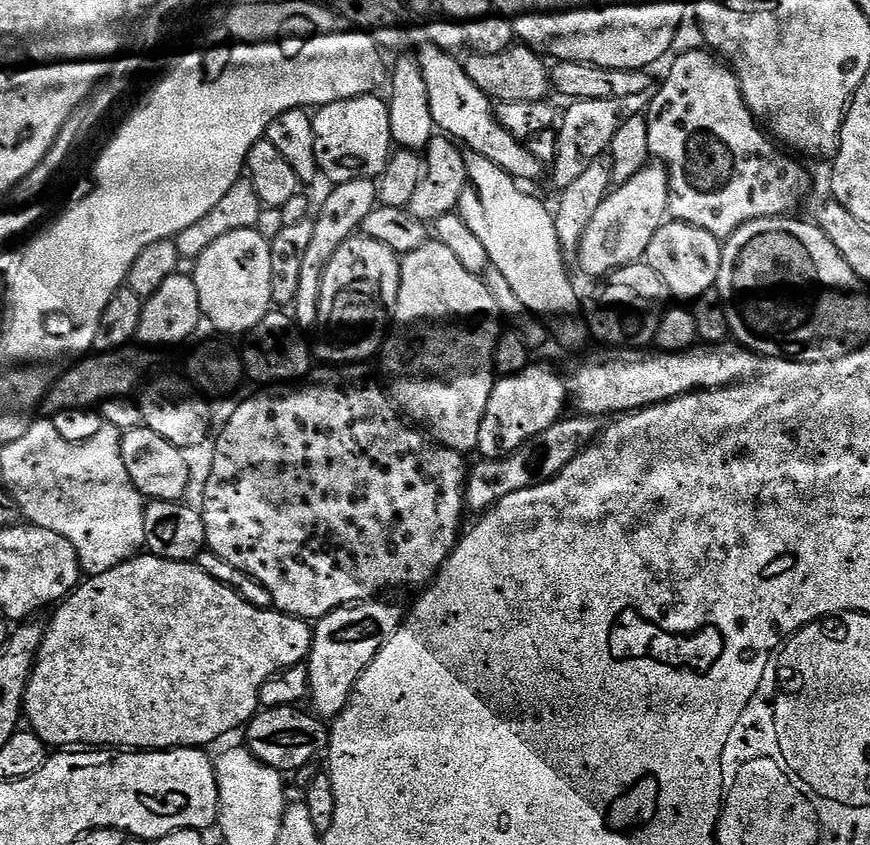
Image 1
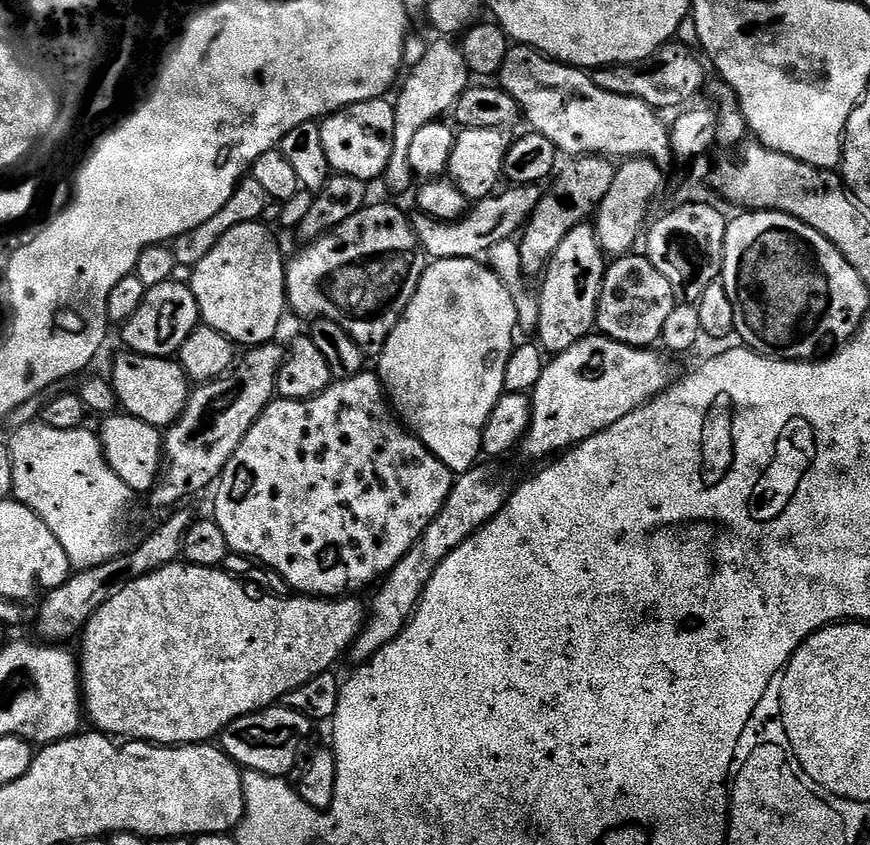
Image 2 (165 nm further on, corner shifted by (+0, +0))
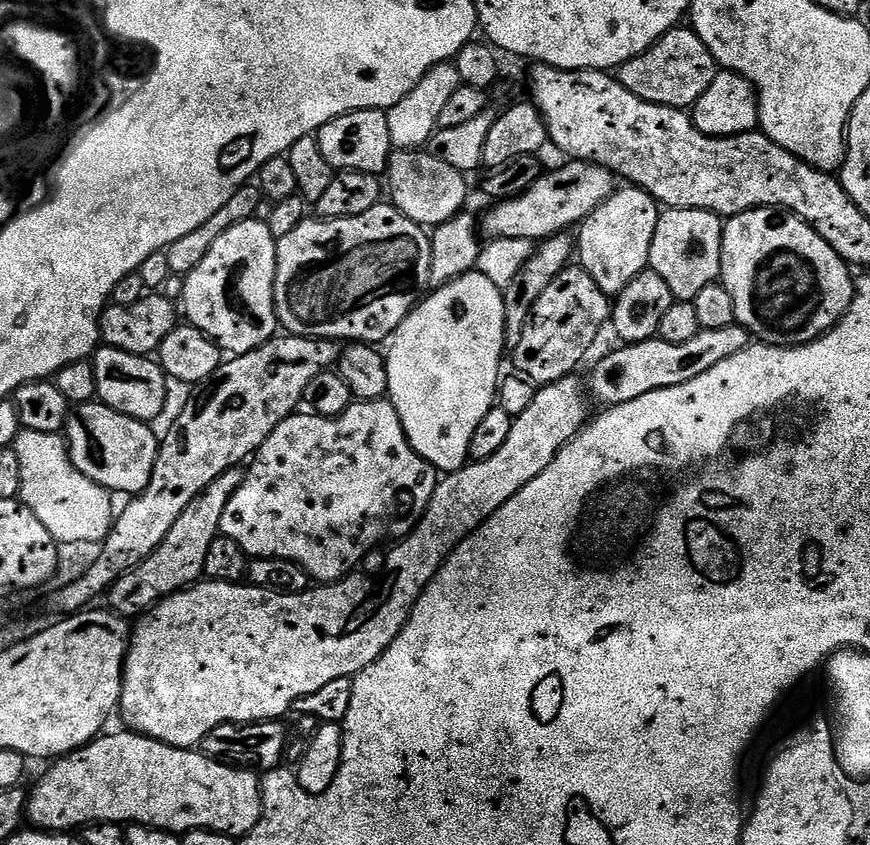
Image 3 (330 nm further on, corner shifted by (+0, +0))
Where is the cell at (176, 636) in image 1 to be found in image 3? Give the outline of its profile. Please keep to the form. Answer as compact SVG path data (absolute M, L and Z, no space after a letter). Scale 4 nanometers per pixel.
M573 374L553 384L543 385L537 391L534 402L530 402L530 406L526 406L526 410L522 410L522 414L513 419L510 438L506 438L506 442L502 442L502 450L498 450L498 454L494 454L485 460L472 460L456 472L447 473L437 483L434 494L428 503L428 508L424 512L424 517L401 539L405 540L389 554L388 561L385 562L380 576L349 574L342 580L324 582L319 586L309 587L306 592L289 593L273 592L270 588L257 588L248 582L227 584L226 582L204 578L188 588L183 588L180 592L175 592L173 596L159 600L147 614L139 617L138 623L140 625L137 628L135 625L131 629L128 657L124 659L124 681L122 682L118 716L121 716L128 723L125 725L131 731L138 732L142 736L148 736L151 740L160 740L162 743L175 748L195 749L197 746L203 745L206 734L210 734L210 730L214 730L218 726L223 724L256 724L259 720L280 720L284 718L288 711L290 713L293 711L296 701L306 694L314 694L314 690L322 690L322 686L334 682L334 678L342 678L343 676L355 678L361 670L373 664L389 648L394 642L394 638L398 638L398 634L406 626L408 615L414 610L418 598L426 590L428 583L436 577L441 566L448 560L449 554L466 537L471 536L476 529L481 528L503 504L510 502L510 498L514 498L514 494L518 494L518 490L522 490L522 486L534 482L534 478L538 478L538 474L542 474L542 470L546 470L546 466L550 466L550 462L554 462L556 455L579 434L585 424L589 423L588 404L590 405L590 400L586 395L585 385L584 388L580 385L578 377L579 375Z

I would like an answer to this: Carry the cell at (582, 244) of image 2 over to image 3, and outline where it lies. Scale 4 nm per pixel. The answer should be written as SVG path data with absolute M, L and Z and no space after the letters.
M569 266L546 286L542 298L532 311L522 338L511 353L516 363L515 371L537 386L553 384L573 375L576 367L588 356L588 351L596 344L600 331L610 320L610 298L598 290L598 282L590 278L585 268Z

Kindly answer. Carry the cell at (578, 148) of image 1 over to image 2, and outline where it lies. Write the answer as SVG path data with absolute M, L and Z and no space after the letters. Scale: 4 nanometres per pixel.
M578 156L569 164L572 165L564 173L561 171L547 185L548 192L546 188L522 229L518 243L520 271L525 277L539 277L547 269L554 250L558 250L558 245L562 243L562 238L566 238L566 234L570 234L574 226L585 223L595 213L614 182L617 165L611 159L603 156Z

